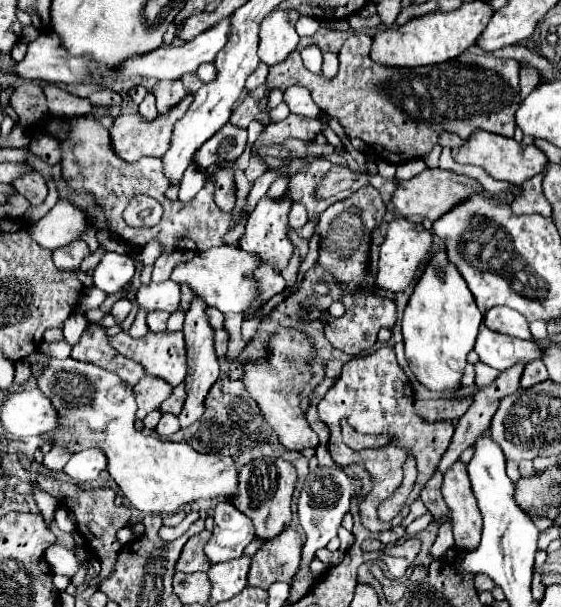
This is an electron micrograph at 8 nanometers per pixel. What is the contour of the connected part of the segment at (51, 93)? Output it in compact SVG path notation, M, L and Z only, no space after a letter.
M45 84L43 86L49 112L55 116L65 116L65 118L75 118L75 116L85 116L91 112L91 102L89 98L79 98L69 94L67 90L61 90L55 84Z

